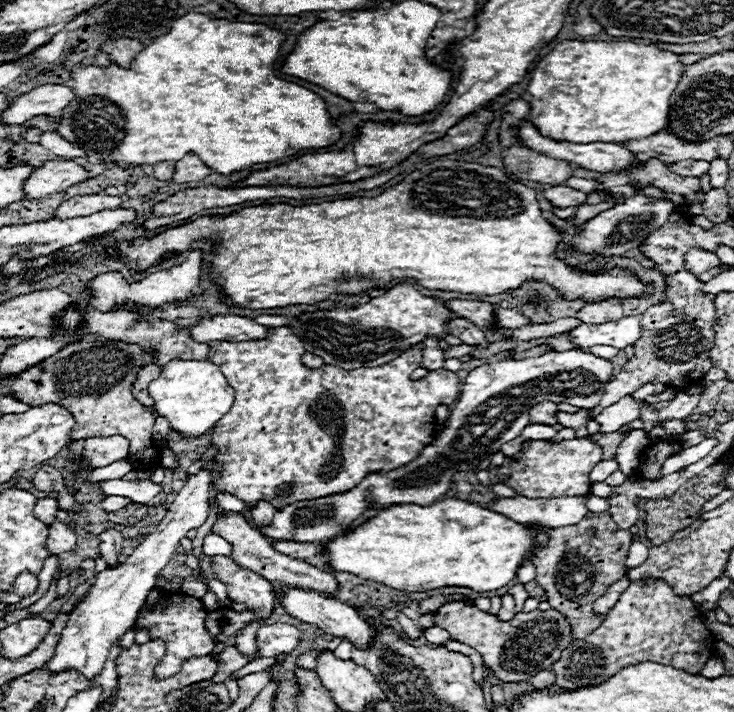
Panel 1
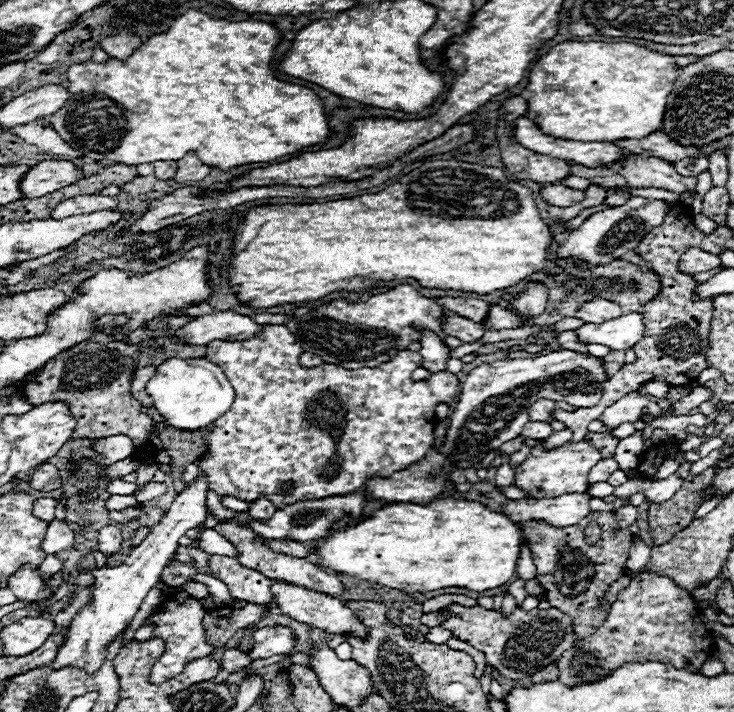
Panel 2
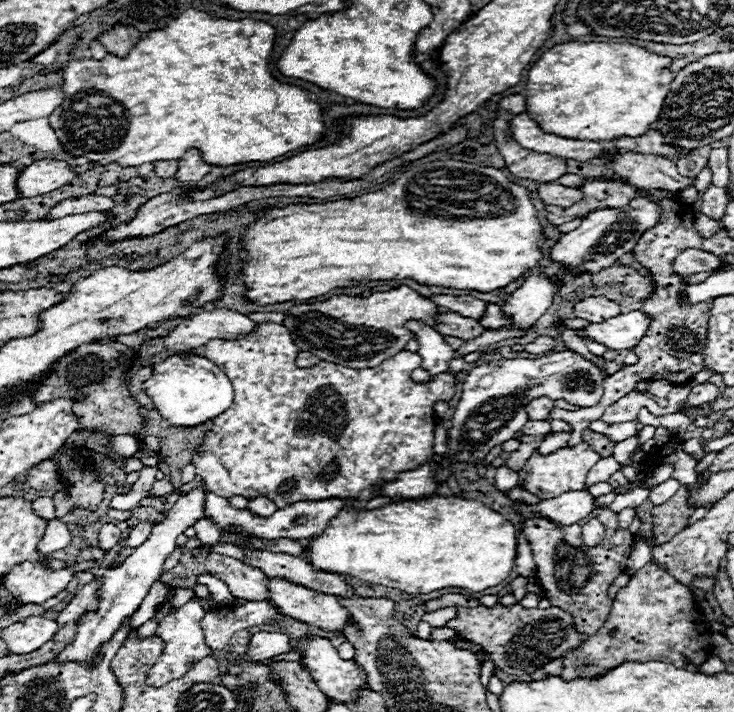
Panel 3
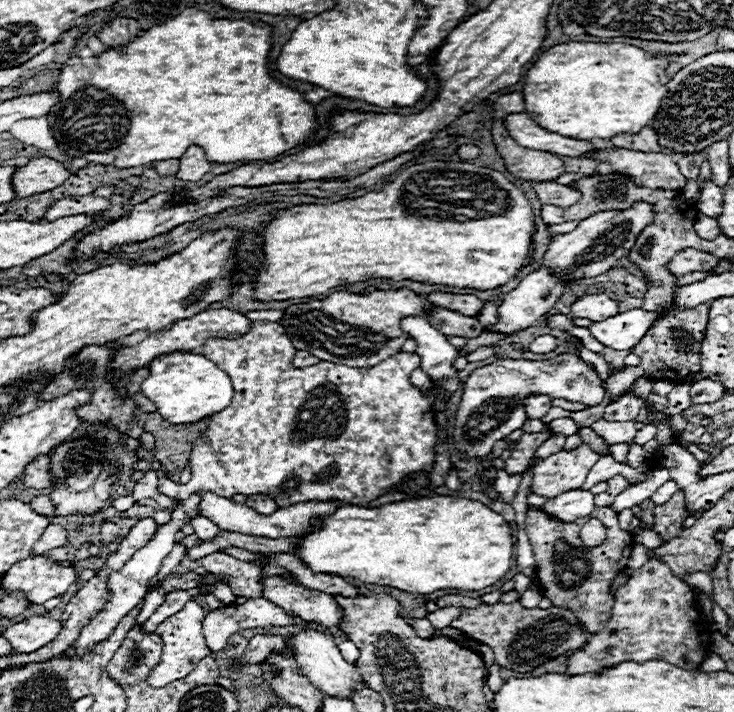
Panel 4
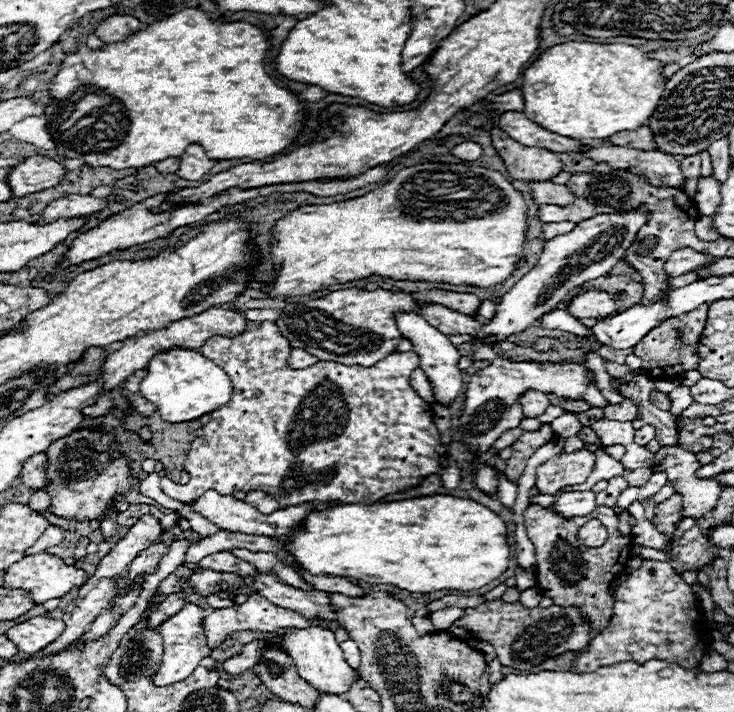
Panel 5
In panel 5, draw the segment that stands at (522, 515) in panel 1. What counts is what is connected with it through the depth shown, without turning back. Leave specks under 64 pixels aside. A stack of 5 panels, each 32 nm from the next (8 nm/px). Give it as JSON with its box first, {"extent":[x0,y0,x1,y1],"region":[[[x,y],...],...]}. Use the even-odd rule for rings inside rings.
{"extent":[550,490,596,518],"region":[[[592,490],[566,492],[556,502],[552,502],[550,508],[556,510],[562,518],[586,516],[586,514],[590,514],[596,508],[596,494]]]}

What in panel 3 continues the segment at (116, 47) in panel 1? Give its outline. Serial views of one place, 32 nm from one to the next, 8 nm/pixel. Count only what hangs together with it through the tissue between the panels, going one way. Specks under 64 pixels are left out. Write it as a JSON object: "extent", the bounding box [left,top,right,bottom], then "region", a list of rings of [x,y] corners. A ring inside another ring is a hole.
{"extent":[100,26,140,58],"region":[[[114,26],[112,32],[106,32],[100,36],[100,44],[106,48],[106,52],[118,58],[126,58],[130,48],[138,40],[140,40],[140,34],[136,34],[134,26]]]}

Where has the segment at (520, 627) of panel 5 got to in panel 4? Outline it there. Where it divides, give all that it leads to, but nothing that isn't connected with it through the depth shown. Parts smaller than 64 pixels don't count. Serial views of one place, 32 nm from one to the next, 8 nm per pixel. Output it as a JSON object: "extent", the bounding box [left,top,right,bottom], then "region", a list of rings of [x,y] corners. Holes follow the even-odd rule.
{"extent":[450,602,588,674],"region":[[[496,602],[492,606],[480,604],[478,608],[460,608],[460,616],[450,622],[450,628],[462,630],[468,638],[478,644],[492,648],[494,662],[500,668],[526,674],[544,662],[562,656],[568,650],[578,650],[588,640],[588,634],[580,630],[578,620],[572,612],[550,606],[546,610],[540,608],[524,608],[520,602],[502,604]]]}

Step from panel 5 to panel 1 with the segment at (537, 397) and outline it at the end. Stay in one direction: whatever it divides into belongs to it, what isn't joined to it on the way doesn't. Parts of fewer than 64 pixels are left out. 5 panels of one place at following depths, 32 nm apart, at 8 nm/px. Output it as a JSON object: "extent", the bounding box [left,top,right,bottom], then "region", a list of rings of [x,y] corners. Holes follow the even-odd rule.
{"extent":[530,402,558,426],"region":[[[542,402],[540,406],[532,408],[530,414],[530,424],[546,424],[546,426],[554,426],[558,422],[556,418],[558,406],[554,402]]]}

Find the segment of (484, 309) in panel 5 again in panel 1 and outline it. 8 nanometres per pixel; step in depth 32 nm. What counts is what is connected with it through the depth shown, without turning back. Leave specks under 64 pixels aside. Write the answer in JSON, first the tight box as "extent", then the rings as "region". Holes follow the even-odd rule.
{"extent":[496,308,532,328],"region":[[[498,308],[496,316],[498,316],[498,322],[502,328],[522,328],[526,324],[532,324],[532,320],[526,318],[524,314],[520,314],[516,308],[512,308],[512,310]]]}

